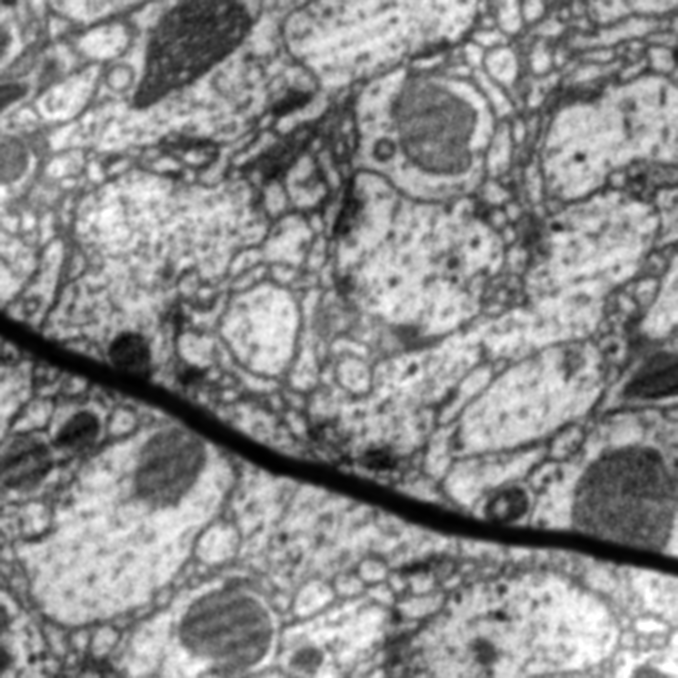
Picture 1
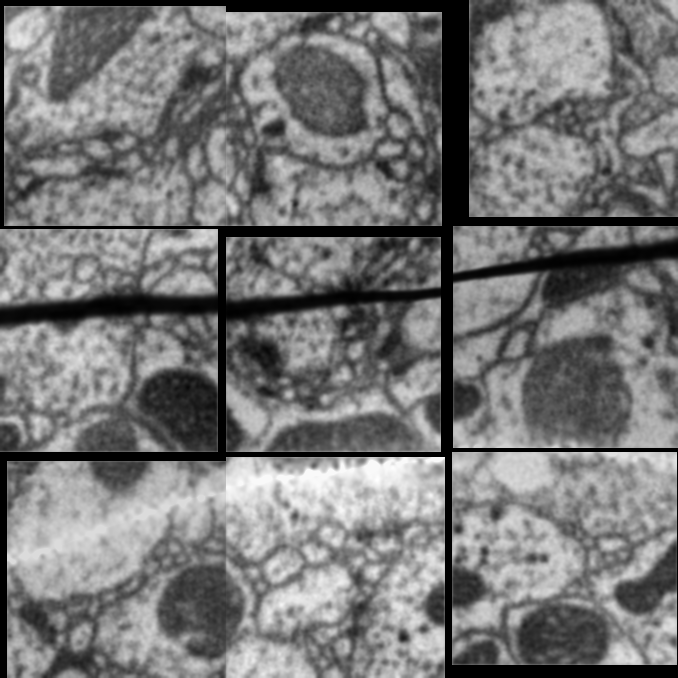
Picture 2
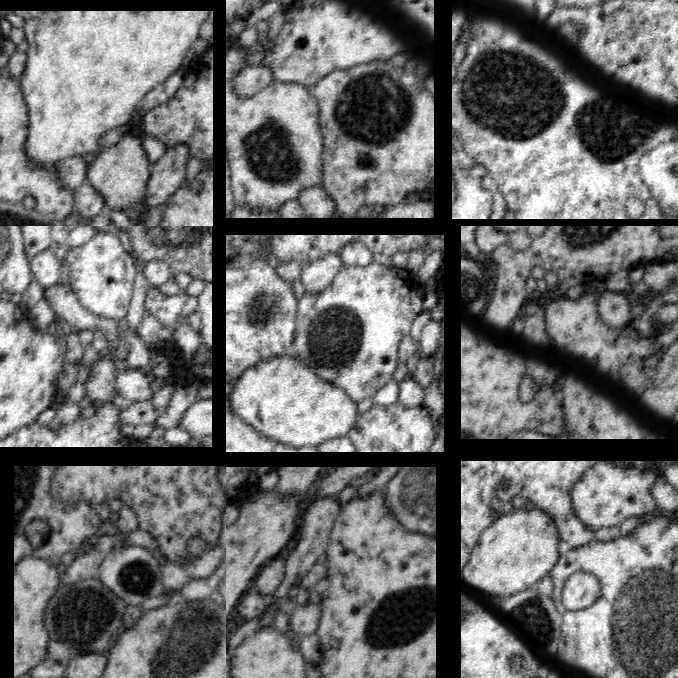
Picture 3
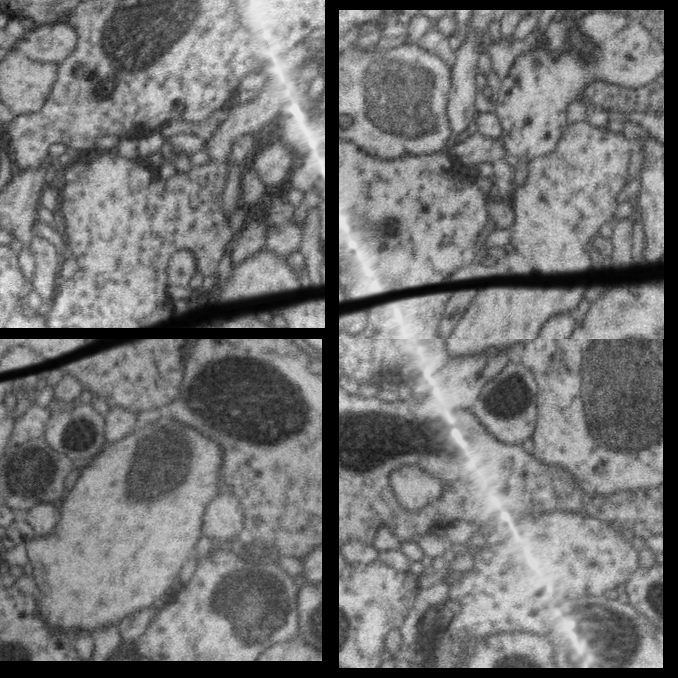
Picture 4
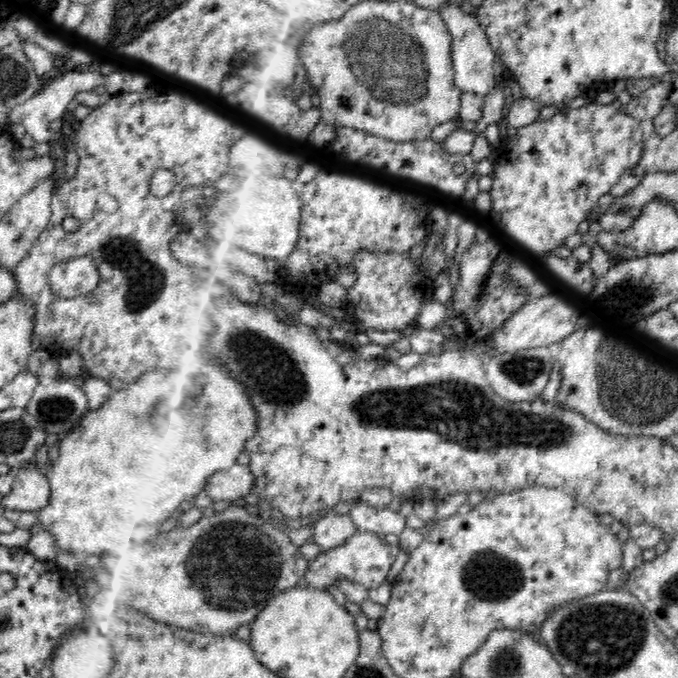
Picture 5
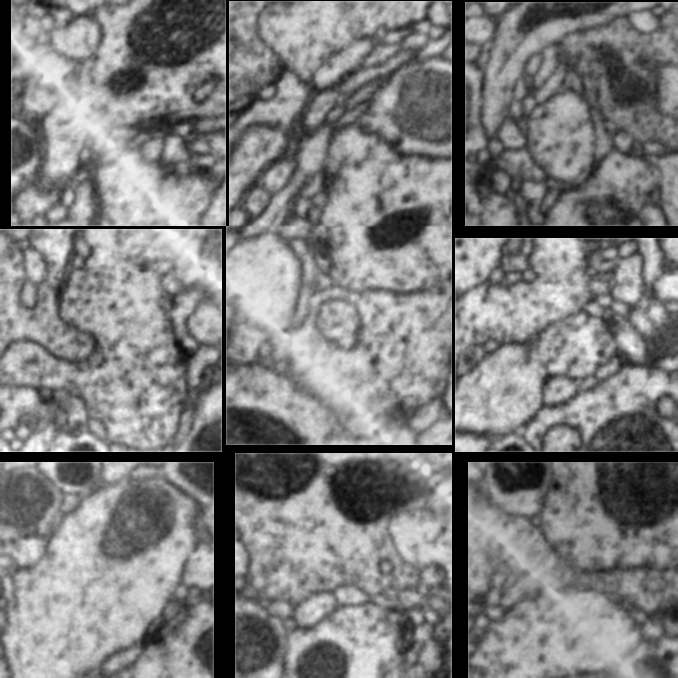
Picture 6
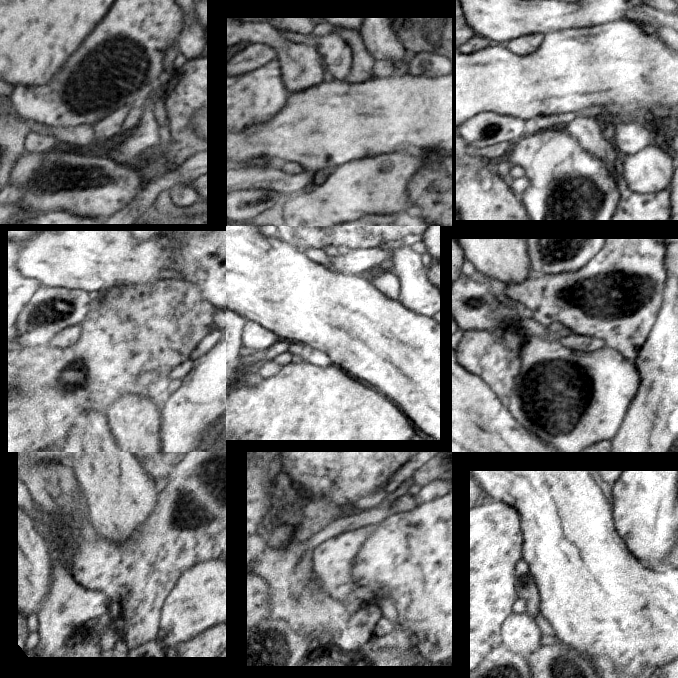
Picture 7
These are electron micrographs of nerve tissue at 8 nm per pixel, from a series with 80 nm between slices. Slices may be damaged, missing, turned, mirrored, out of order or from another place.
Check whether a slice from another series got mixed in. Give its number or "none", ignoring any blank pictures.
7

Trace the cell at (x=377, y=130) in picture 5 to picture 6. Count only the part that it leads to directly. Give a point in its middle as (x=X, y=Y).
(x=425, y=108)

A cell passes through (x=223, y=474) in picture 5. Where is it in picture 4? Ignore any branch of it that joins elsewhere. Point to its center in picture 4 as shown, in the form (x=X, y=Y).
(x=224, y=518)

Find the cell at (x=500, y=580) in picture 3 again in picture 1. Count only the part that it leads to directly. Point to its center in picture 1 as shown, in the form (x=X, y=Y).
(x=531, y=402)

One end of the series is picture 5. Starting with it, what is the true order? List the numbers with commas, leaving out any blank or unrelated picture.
5, 2, 1, 4, 6, 3

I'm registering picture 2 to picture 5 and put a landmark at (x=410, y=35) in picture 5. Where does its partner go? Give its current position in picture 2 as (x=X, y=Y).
(x=332, y=64)

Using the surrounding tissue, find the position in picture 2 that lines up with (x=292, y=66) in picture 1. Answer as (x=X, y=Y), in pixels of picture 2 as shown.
(x=200, y=40)

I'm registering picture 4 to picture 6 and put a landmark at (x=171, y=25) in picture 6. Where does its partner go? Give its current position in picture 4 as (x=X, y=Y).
(x=142, y=27)

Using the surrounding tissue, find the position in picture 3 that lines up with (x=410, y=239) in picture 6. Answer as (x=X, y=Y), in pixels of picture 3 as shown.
(x=412, y=631)

